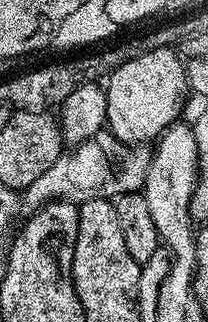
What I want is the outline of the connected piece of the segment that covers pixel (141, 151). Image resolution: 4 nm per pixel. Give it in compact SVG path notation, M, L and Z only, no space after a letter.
M101 128L84 142L75 143L70 152L61 154L34 184L22 192L22 202L28 208L39 208L49 202L75 202L77 204L95 198L115 200L122 194L135 194L143 191L152 171L153 151L144 144L120 142L108 128Z

